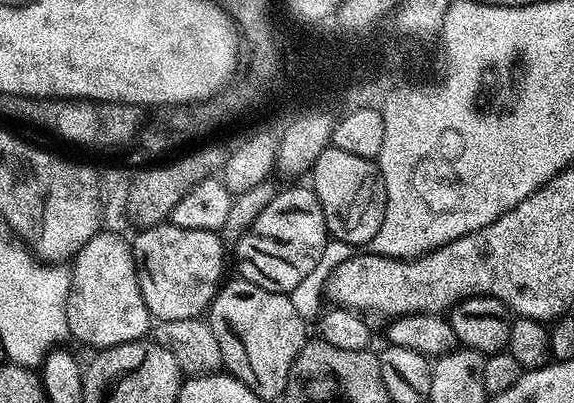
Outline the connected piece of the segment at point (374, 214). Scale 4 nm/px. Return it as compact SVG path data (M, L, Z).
M330 147L315 159L311 176L311 188L323 207L328 236L345 245L368 246L385 214L385 184L376 160Z

